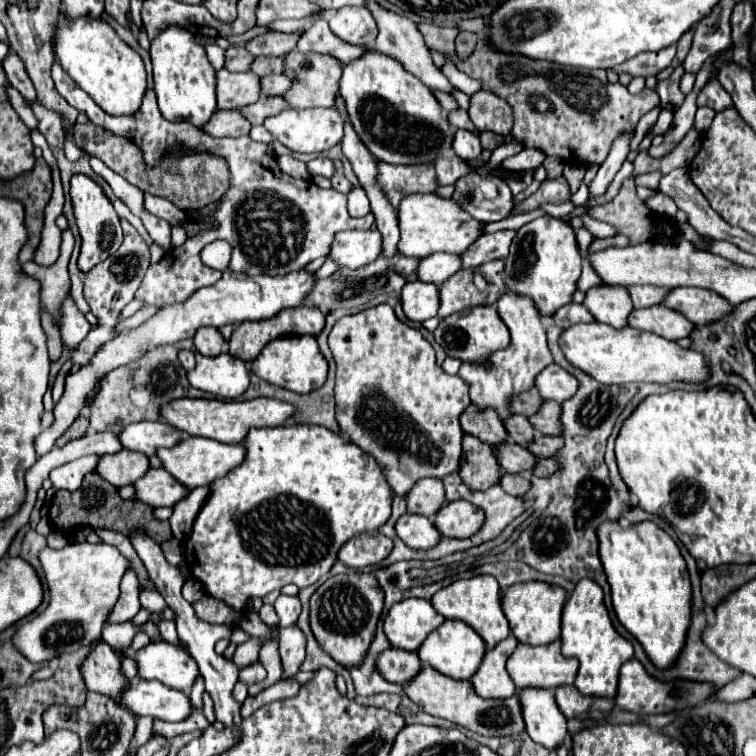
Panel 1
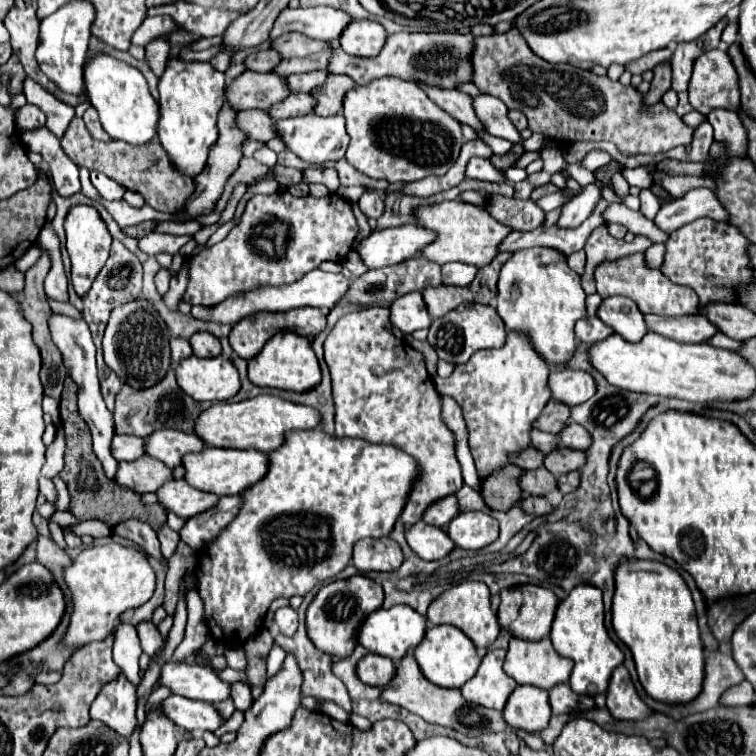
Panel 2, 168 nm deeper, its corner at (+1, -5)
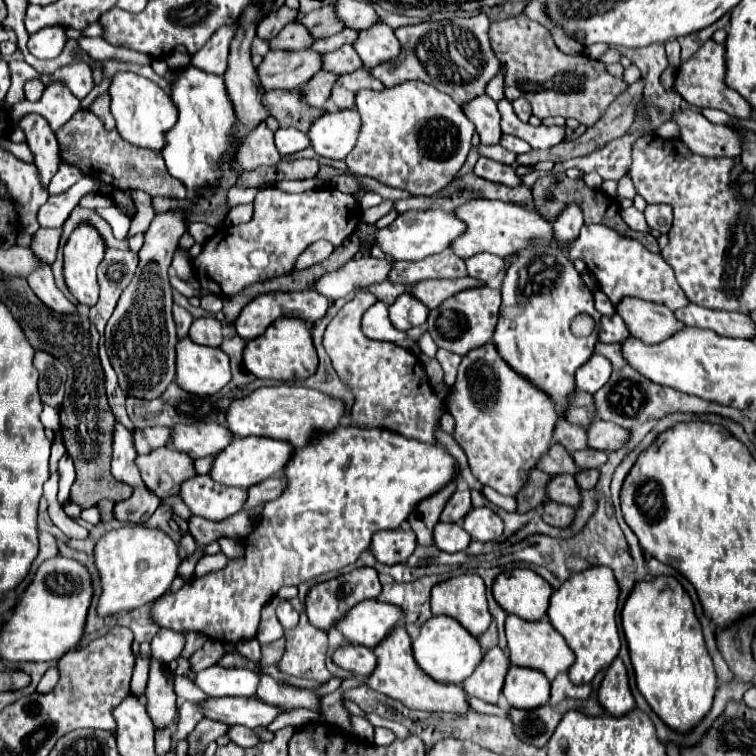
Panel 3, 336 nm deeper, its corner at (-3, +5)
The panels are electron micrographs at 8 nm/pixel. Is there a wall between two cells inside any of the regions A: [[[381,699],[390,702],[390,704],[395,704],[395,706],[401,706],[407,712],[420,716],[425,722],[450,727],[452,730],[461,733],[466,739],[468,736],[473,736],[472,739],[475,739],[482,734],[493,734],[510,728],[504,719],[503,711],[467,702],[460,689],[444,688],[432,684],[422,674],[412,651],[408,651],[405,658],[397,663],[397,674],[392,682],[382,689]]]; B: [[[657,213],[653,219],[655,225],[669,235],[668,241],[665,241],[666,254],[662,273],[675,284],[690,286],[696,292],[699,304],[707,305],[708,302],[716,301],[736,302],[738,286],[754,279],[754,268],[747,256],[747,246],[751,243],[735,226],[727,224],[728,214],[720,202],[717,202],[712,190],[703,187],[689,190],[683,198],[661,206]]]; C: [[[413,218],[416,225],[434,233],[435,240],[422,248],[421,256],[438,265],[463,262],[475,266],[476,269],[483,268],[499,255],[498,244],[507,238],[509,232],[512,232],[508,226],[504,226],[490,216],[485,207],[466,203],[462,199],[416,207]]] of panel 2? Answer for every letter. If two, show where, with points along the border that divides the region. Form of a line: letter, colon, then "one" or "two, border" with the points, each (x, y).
A: one
B: two, border (726, 221), (699, 217), (675, 229), (670, 235)
C: one

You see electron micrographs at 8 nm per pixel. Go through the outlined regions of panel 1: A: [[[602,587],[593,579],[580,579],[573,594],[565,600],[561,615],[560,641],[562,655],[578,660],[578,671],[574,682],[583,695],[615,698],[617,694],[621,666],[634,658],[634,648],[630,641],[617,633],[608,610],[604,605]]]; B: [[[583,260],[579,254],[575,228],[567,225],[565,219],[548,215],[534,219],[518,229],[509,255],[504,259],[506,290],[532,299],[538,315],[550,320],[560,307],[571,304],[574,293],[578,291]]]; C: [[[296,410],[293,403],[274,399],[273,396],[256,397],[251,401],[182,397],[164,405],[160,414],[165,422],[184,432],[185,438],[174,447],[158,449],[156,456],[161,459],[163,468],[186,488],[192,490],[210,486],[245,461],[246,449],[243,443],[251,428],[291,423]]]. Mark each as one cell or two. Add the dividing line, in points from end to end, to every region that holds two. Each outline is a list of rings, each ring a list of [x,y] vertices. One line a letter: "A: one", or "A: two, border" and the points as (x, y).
A: one
B: one
C: two, border (185, 435), (198, 435), (221, 442), (242, 444)

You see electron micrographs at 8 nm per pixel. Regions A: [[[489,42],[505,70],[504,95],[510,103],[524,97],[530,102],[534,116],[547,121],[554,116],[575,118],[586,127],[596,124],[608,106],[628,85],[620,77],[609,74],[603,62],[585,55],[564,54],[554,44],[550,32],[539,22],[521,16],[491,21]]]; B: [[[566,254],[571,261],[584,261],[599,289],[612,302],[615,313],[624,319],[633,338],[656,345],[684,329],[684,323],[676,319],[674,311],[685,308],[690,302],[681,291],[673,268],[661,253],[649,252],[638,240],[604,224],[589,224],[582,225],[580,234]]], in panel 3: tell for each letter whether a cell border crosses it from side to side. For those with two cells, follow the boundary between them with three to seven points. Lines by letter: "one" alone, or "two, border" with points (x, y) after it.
A: one
B: two, border (615, 309), (624, 298), (634, 296), (663, 303), (673, 312)

